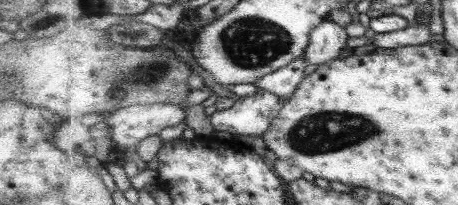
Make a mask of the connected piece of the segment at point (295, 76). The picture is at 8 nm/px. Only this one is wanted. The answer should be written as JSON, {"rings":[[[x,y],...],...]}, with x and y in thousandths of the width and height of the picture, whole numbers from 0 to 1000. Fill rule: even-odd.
{"rings":[[[670,273],[653,278],[631,322],[611,332],[605,351],[587,356],[555,405],[568,420],[570,434],[598,449],[627,493],[659,415],[666,332],[675,332],[675,312]]]}

